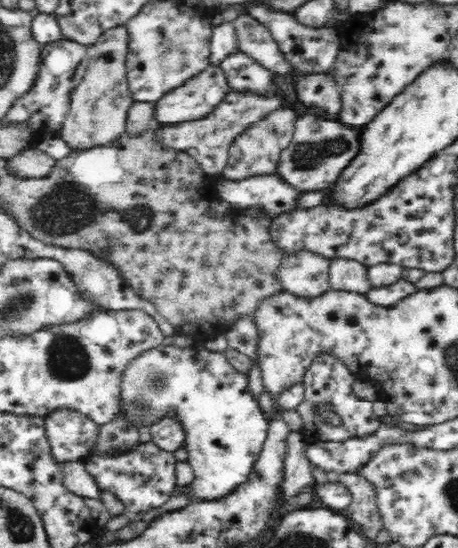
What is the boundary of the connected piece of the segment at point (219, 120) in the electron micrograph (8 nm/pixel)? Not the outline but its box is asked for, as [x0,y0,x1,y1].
[155,92,279,177]

